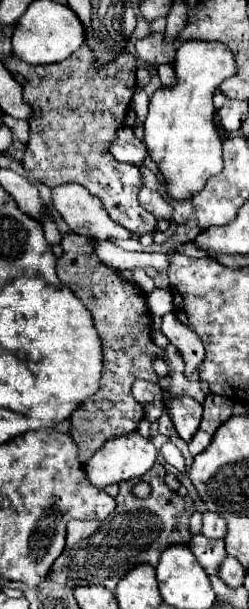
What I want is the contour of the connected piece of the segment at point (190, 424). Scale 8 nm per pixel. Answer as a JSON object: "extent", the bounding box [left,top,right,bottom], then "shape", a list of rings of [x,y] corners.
{"extent":[164,391,202,441],"shape":[[[164,391],[164,407],[170,413],[170,421],[182,441],[190,441],[200,427],[202,405],[190,395],[172,395]]]}

